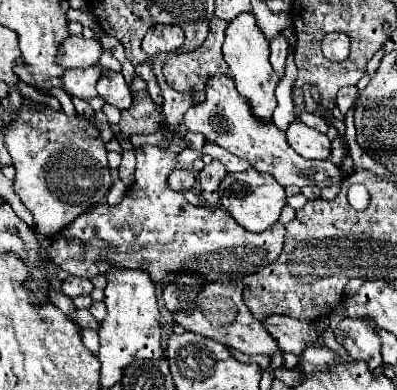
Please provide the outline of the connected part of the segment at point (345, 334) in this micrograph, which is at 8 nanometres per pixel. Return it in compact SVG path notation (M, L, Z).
M343 318L335 332L335 340L345 346L351 360L365 360L369 370L379 368L381 362L381 338L373 332L375 326L369 320Z

